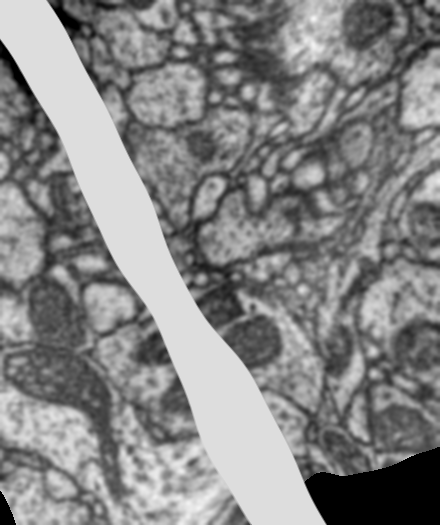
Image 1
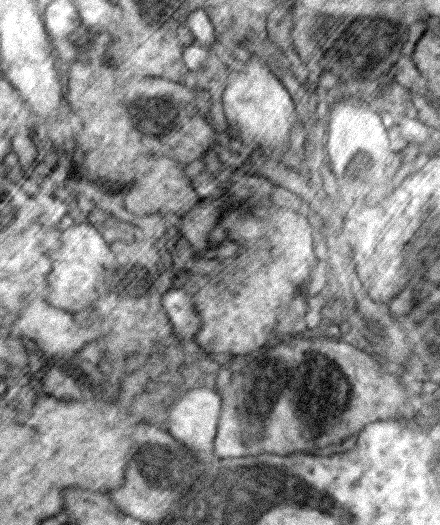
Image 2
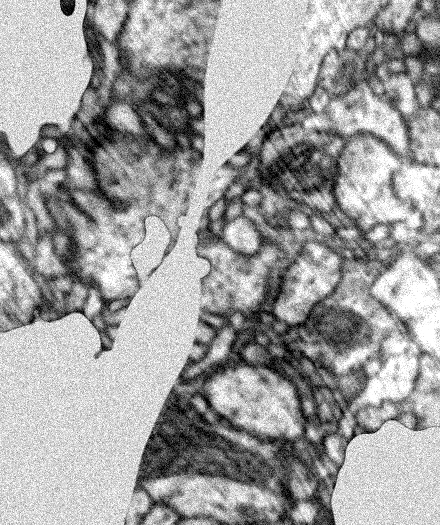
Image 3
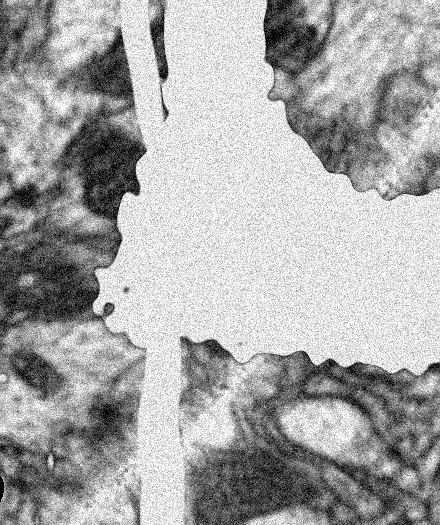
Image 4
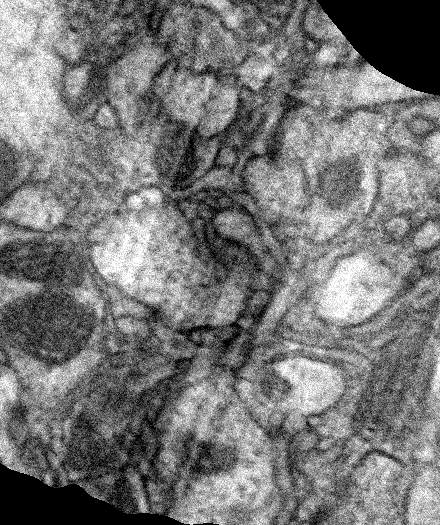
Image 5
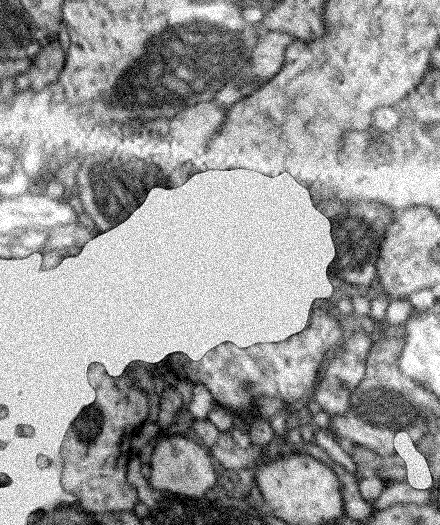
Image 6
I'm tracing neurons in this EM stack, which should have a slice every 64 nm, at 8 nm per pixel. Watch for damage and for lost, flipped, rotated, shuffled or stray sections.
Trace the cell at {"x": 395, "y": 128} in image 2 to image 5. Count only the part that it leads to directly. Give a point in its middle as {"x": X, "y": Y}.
{"x": 291, "y": 425}

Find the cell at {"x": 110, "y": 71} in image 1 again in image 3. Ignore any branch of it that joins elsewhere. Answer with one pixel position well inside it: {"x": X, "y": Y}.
{"x": 426, "y": 138}

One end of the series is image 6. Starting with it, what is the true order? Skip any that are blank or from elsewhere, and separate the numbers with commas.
6, 3, 4, 5, 2, 1

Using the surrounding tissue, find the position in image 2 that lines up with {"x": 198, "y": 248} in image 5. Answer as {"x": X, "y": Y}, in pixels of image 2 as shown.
{"x": 228, "y": 255}

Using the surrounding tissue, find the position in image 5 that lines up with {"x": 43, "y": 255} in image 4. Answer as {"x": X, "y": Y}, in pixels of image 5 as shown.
{"x": 85, "y": 409}

